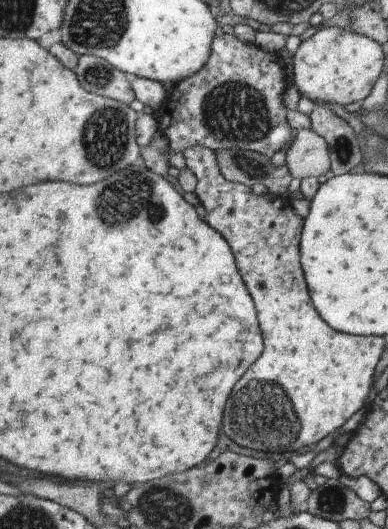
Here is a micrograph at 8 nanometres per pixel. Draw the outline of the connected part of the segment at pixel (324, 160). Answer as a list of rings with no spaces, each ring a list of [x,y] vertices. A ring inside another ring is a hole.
[[[312,129],[298,130],[285,152],[285,164],[293,178],[316,176],[323,179],[325,173],[331,169],[328,144]]]

